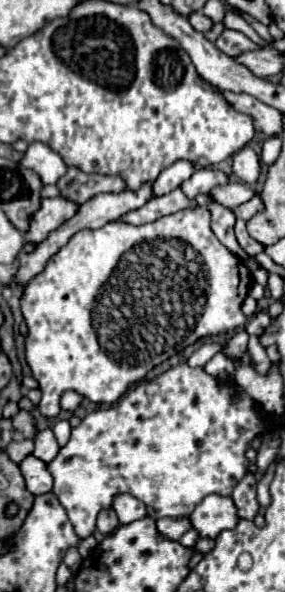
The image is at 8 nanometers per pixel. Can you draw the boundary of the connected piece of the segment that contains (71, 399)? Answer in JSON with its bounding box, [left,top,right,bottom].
[61,391,82,411]

